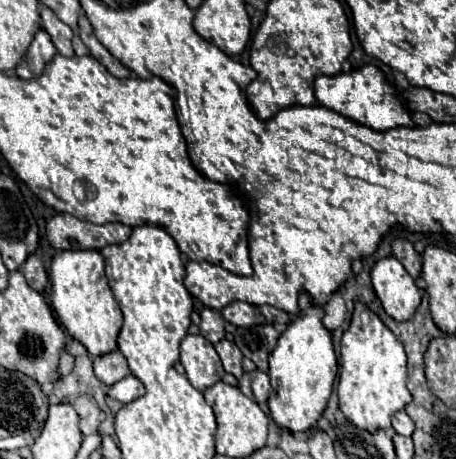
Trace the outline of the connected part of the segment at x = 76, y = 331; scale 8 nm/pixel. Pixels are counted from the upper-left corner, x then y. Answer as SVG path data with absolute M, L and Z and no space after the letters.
M77 250L77 252L59 252L53 258L49 280L51 280L51 306L59 316L67 332L77 338L93 358L105 356L117 350L117 336L123 326L123 314L115 302L105 272L103 258L97 250Z

